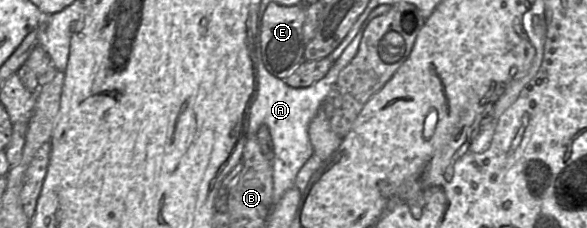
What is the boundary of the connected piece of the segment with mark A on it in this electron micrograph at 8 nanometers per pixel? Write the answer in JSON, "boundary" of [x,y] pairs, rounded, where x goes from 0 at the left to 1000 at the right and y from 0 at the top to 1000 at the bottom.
{"boundary":[[[441,259],[441,281],[434,281],[436,408],[424,487],[421,610],[436,596],[445,553],[458,566],[465,627],[465,895],[472,890],[491,829],[503,820],[509,746],[535,675],[525,592],[526,544],[584,298],[586,285],[564,294],[538,364],[520,386],[499,386],[482,346],[462,325],[446,259]]]}

